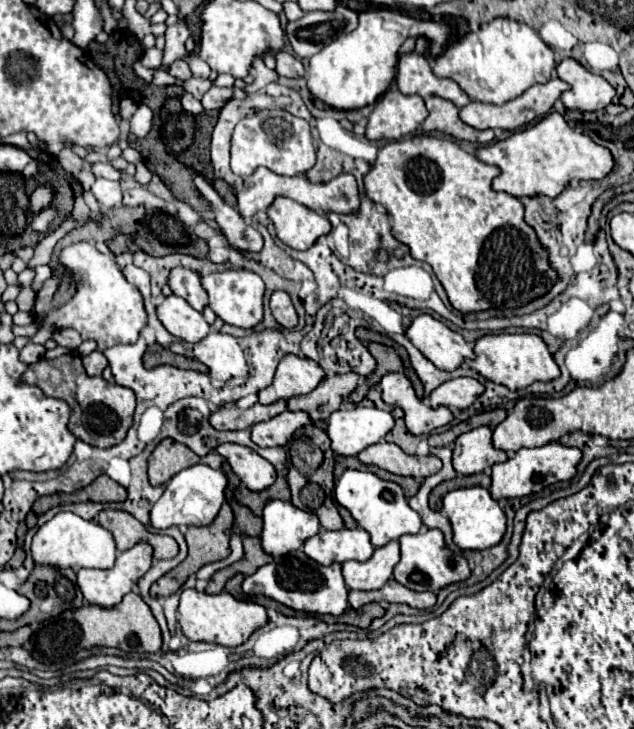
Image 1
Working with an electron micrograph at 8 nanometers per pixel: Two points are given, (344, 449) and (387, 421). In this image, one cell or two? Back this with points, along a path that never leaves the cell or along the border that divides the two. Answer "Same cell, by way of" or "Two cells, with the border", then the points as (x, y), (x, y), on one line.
Same cell, by way of (364, 431)

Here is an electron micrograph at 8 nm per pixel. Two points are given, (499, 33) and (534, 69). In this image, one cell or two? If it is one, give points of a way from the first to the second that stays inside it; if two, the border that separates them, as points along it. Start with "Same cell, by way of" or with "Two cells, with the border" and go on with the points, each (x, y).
Same cell, by way of (507, 42)

